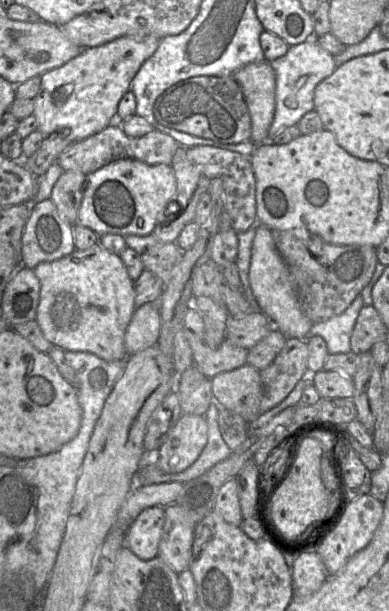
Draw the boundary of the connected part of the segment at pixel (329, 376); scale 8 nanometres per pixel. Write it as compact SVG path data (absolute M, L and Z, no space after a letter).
M338 371L311 373L311 383L321 399L352 398L354 395L353 379Z

